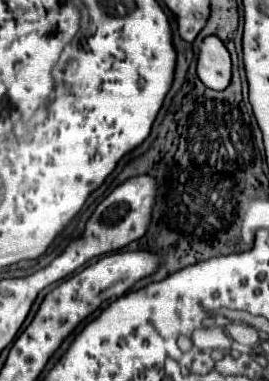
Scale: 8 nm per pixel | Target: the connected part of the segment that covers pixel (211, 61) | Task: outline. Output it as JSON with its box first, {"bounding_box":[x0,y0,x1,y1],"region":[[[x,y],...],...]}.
{"bounding_box":[196,35,230,91],"region":[[[216,35],[202,39],[196,61],[198,79],[216,91],[222,91],[230,83],[230,55]]]}

